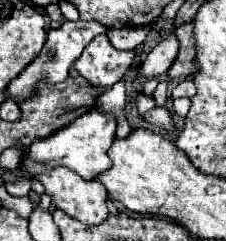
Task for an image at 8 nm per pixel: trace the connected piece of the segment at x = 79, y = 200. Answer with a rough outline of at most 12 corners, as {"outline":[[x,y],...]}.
{"outline":[[56,167],[34,175],[52,203],[84,223],[108,215],[106,187]]}

